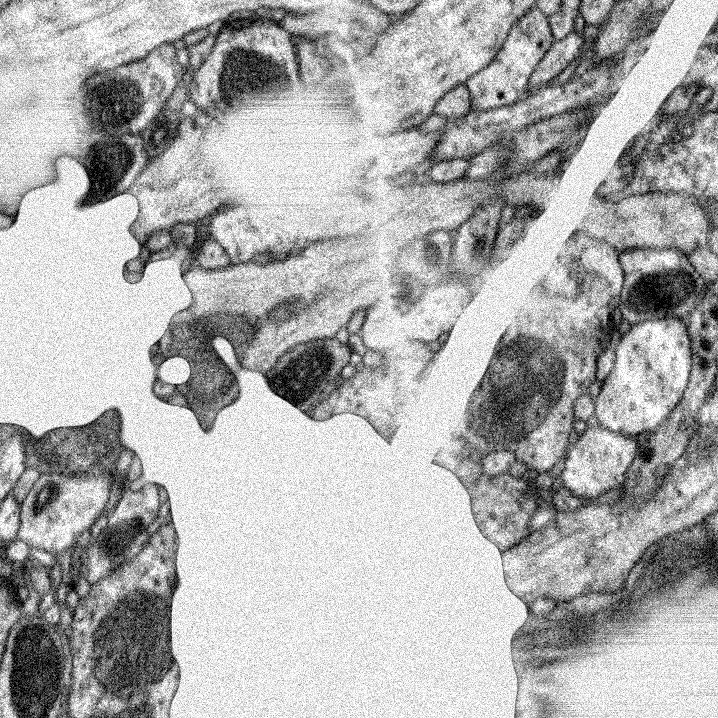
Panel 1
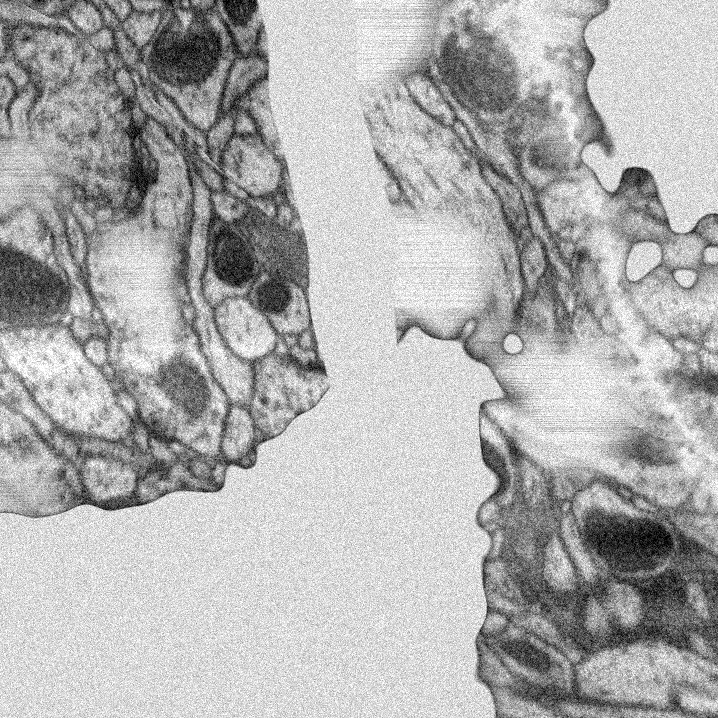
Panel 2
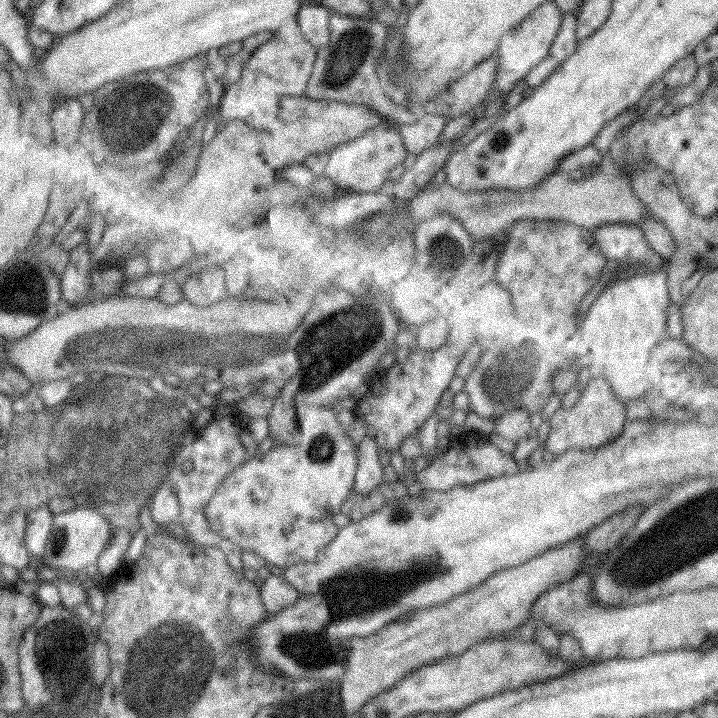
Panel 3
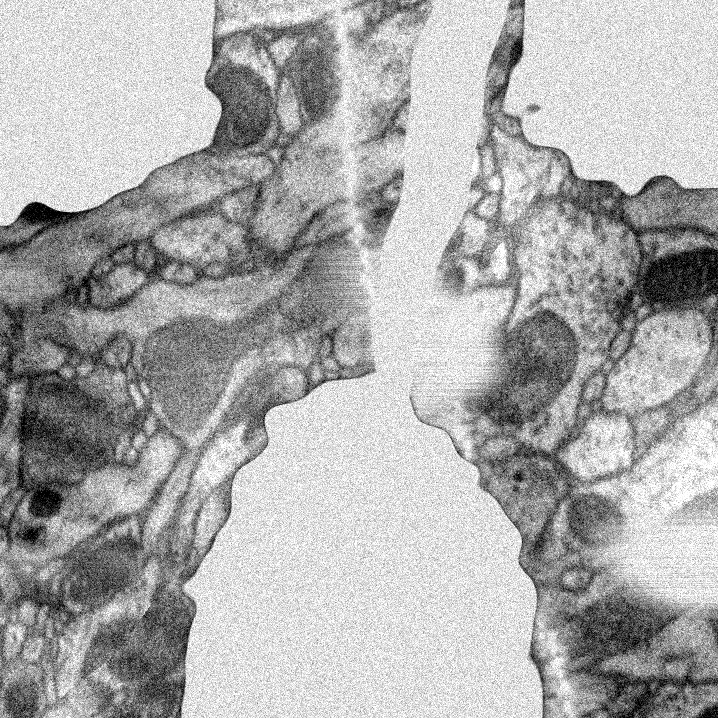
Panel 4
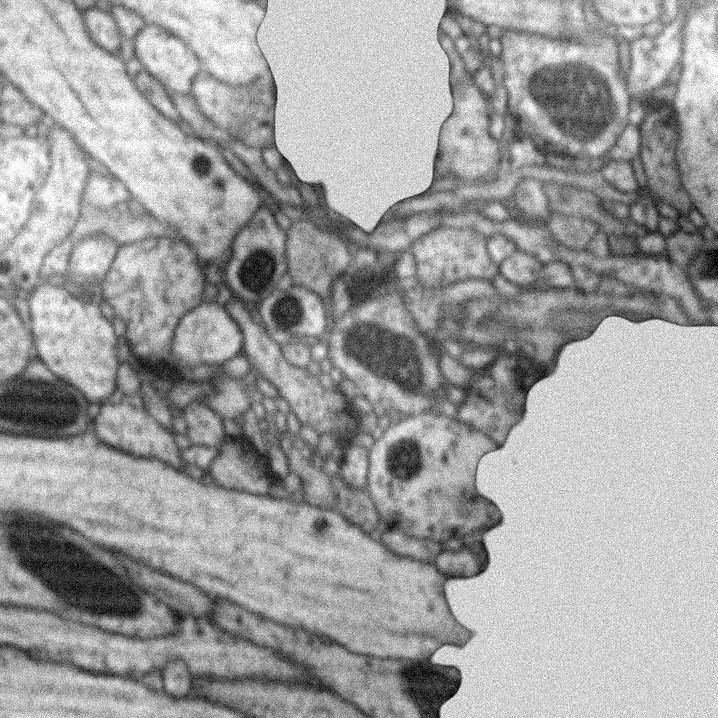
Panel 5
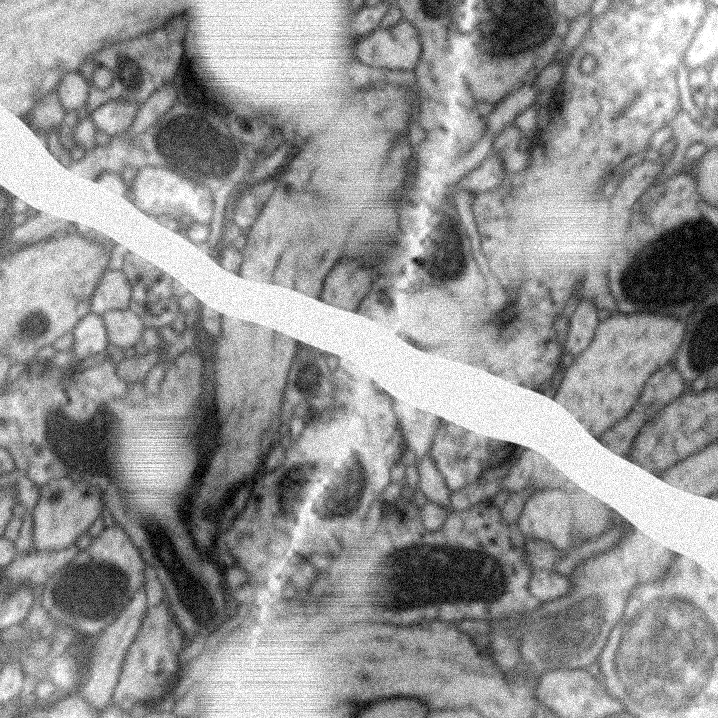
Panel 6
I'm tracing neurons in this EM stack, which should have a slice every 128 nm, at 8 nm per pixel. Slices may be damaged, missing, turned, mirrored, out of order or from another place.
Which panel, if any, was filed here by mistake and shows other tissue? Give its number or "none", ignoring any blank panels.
none

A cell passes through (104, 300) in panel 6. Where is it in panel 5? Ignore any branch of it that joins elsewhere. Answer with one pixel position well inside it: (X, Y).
(520, 268)

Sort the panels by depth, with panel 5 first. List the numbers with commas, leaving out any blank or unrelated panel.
5, 3, 1, 4, 2, 6

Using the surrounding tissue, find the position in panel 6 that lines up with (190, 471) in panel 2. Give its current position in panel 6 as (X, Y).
(476, 500)

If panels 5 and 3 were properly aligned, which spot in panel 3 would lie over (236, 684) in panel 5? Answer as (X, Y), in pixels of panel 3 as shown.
(491, 668)

